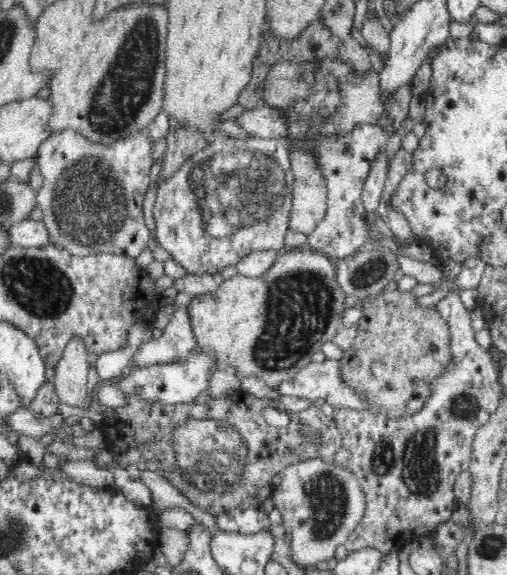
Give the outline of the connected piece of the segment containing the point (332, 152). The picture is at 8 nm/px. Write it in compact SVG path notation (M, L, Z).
M359 124L353 132L339 134L339 138L317 136L309 143L315 155L319 157L328 188L328 198L325 217L308 235L307 245L334 260L341 260L366 246L368 219L362 206L362 191L369 170L372 170L379 154L384 154L388 168L391 158L403 149L403 132L389 131L379 125Z

